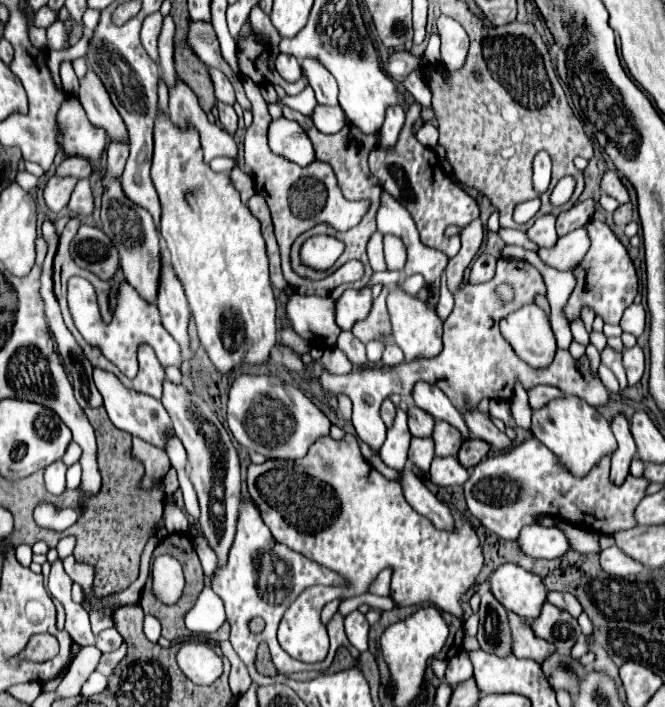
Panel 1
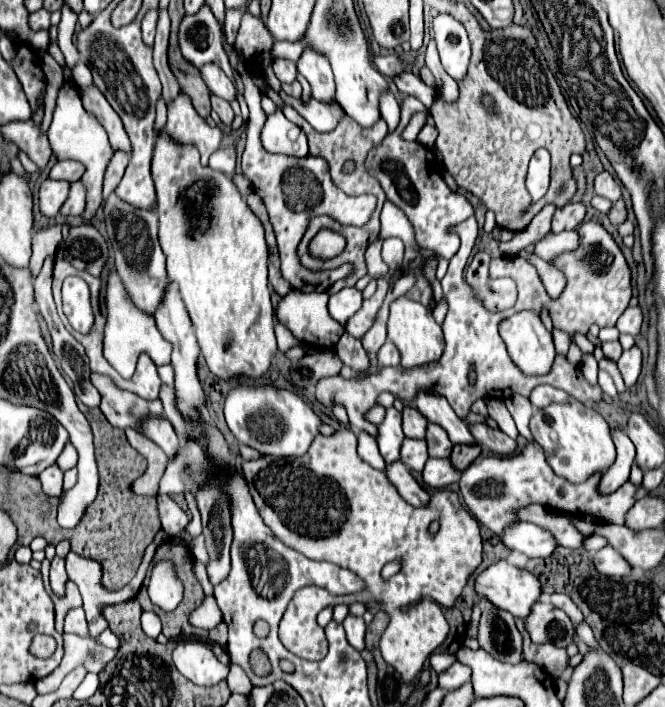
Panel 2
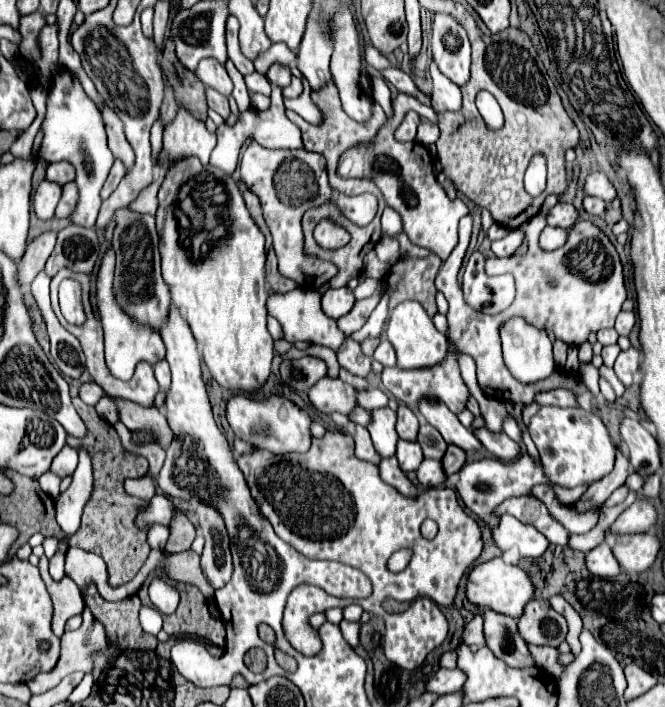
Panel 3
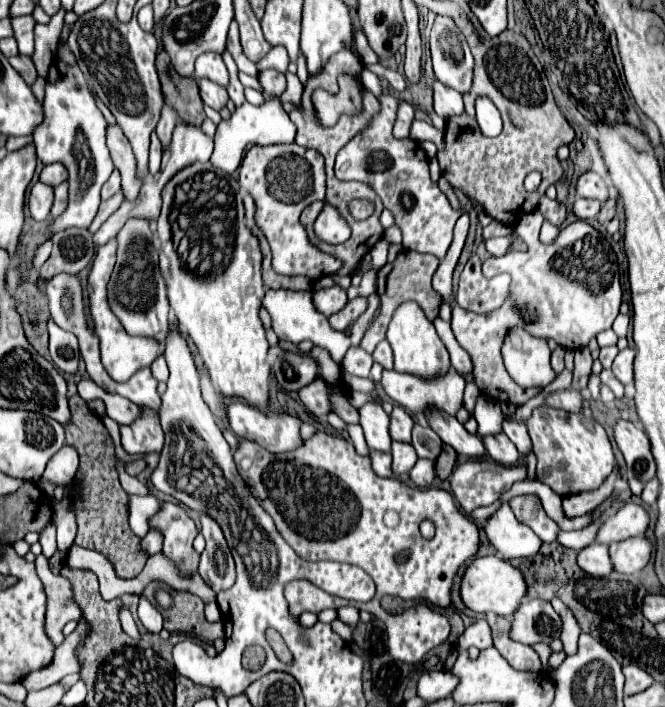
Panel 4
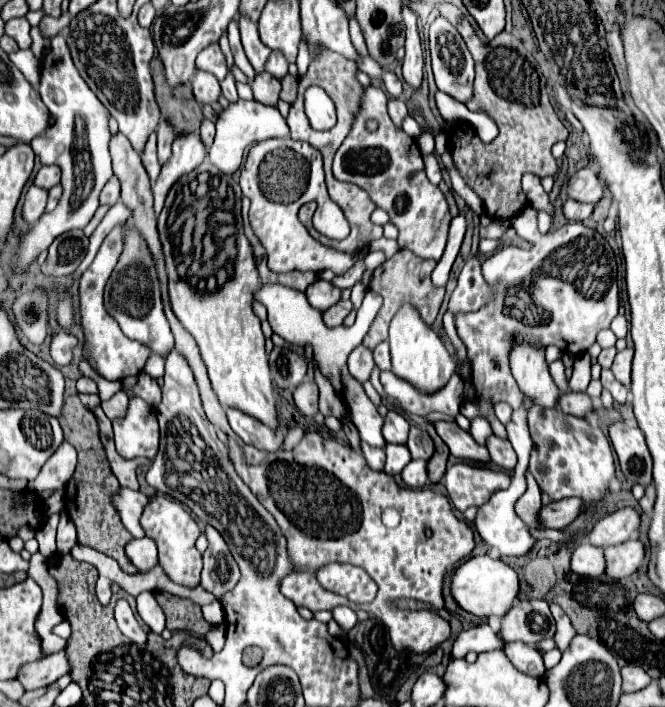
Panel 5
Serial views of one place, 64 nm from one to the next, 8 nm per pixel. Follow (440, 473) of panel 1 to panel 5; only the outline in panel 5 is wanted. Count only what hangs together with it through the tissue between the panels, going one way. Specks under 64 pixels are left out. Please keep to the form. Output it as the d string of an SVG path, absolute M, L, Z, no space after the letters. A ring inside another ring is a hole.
M412 460L408 464L408 468L404 468L404 472L400 474L404 484L408 484L410 488L424 488L428 486L428 462L424 460Z

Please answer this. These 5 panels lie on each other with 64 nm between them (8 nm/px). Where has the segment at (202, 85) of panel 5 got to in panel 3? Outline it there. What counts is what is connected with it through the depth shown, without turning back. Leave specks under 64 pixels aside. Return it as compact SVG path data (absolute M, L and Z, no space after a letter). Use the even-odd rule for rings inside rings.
M206 88L206 98L208 98L208 106L212 110L216 110L224 120L228 120L230 116L230 106L228 106L228 98L226 96L220 96L216 90L212 88Z

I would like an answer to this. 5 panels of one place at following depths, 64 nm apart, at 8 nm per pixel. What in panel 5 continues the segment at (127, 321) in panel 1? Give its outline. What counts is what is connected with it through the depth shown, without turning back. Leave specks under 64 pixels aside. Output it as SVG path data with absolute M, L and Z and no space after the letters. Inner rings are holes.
M122 226L114 228L106 236L106 240L100 246L94 262L88 266L88 270L80 278L80 312L82 312L80 324L84 328L86 344L90 348L96 372L100 372L100 376L104 376L108 380L124 380L128 376L136 376L146 366L146 362L152 354L152 350L148 346L142 346L140 342L130 340L128 336L124 336L118 322L104 308L104 300L102 300L104 286L108 282L108 272L114 270L120 252L122 252Z

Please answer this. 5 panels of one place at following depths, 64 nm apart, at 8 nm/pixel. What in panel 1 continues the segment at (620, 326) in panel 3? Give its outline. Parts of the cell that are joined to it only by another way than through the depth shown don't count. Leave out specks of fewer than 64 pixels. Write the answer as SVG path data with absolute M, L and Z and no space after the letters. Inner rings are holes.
M632 304L630 308L626 308L620 326L624 332L630 332L634 336L640 336L644 332L644 324L646 324L646 312L642 304Z

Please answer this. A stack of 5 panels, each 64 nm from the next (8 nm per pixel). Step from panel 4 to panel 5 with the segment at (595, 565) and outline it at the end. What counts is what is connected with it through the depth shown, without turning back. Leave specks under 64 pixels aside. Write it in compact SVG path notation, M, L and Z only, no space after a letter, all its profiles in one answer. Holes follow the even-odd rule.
M582 542L572 554L572 570L580 576L604 576L606 574L604 548L592 546L590 542Z

